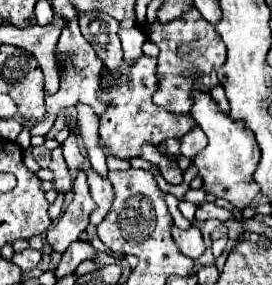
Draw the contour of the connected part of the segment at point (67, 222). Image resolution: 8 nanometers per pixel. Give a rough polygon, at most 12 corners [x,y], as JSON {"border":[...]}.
{"border":[[86,174],[74,180],[72,202],[46,230],[46,242],[64,254],[88,226],[96,204]]}

